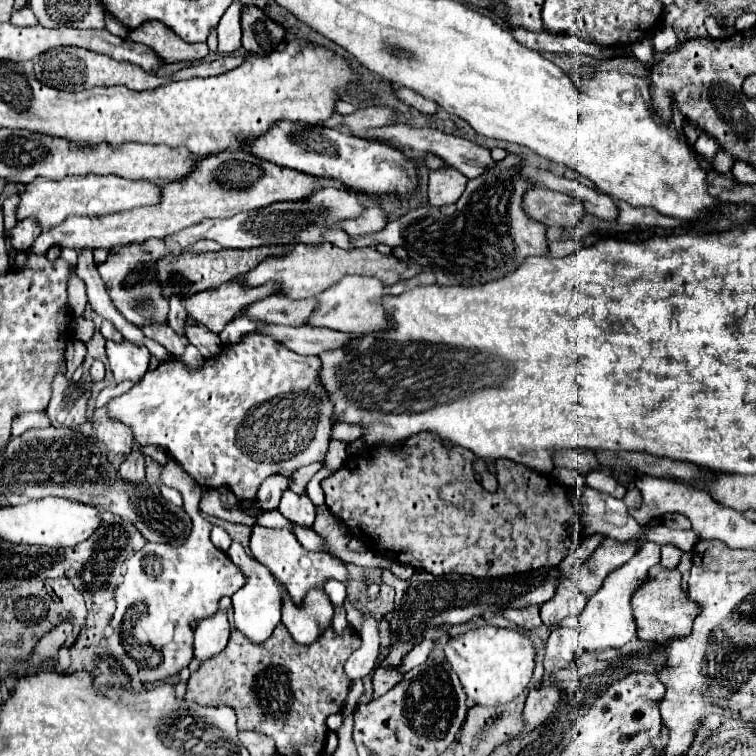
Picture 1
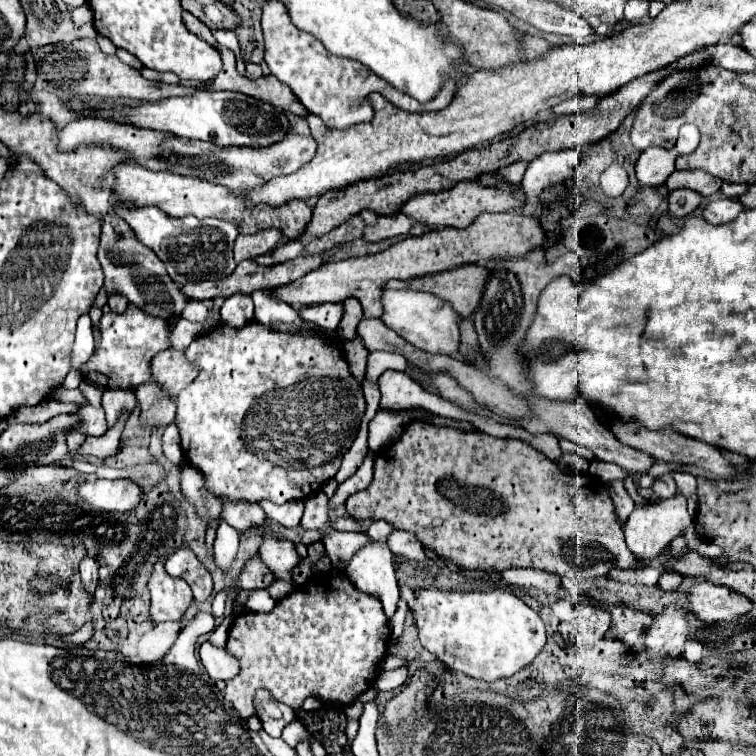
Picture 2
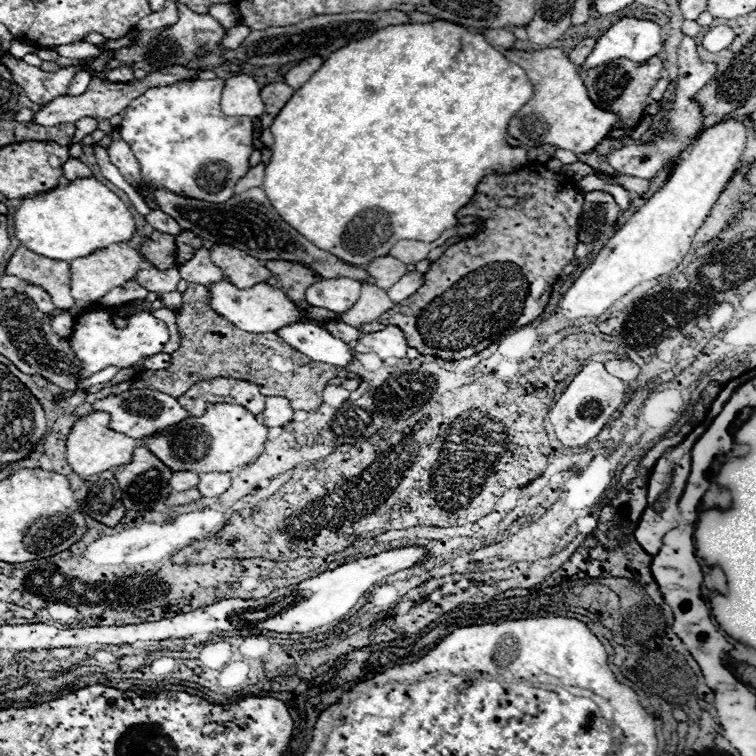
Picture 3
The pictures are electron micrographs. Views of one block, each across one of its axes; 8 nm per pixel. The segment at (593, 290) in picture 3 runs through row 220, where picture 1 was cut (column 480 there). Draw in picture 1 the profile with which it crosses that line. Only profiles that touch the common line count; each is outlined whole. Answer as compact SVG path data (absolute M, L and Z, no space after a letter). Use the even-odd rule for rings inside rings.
M480 626L460 636L452 636L444 644L444 654L450 666L458 672L464 694L476 704L496 706L514 700L526 690L534 670L536 648L526 632L496 626Z

